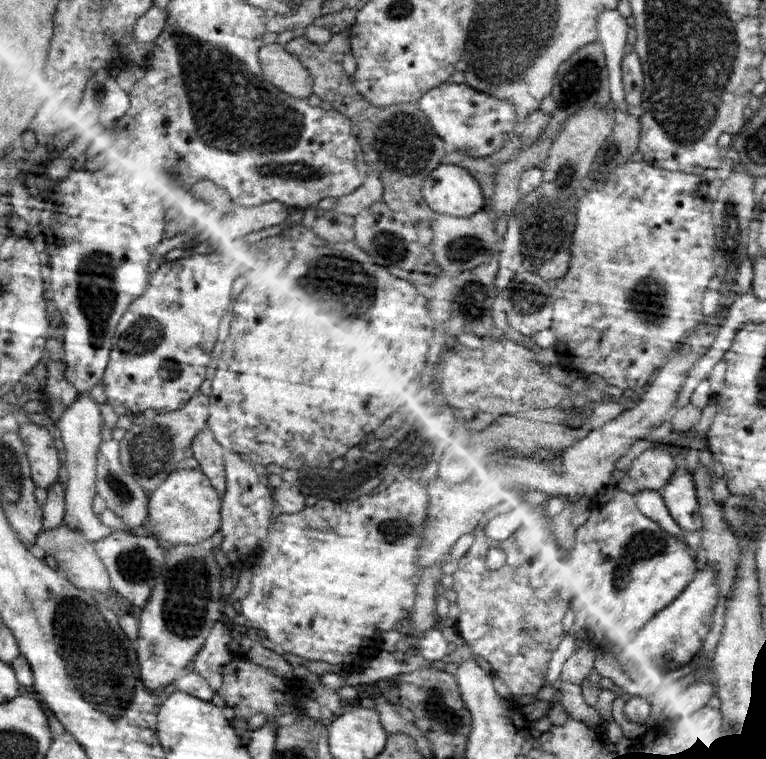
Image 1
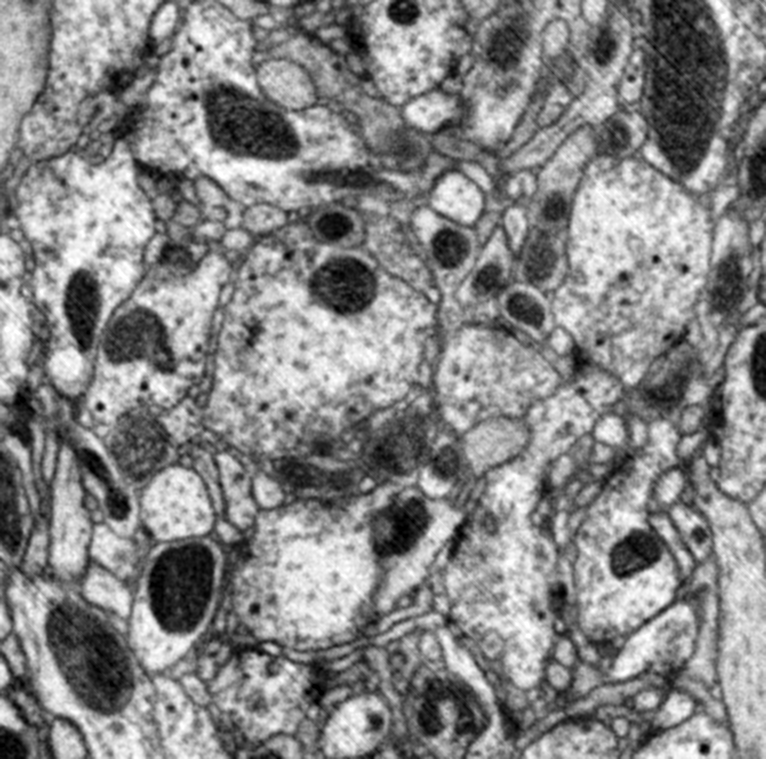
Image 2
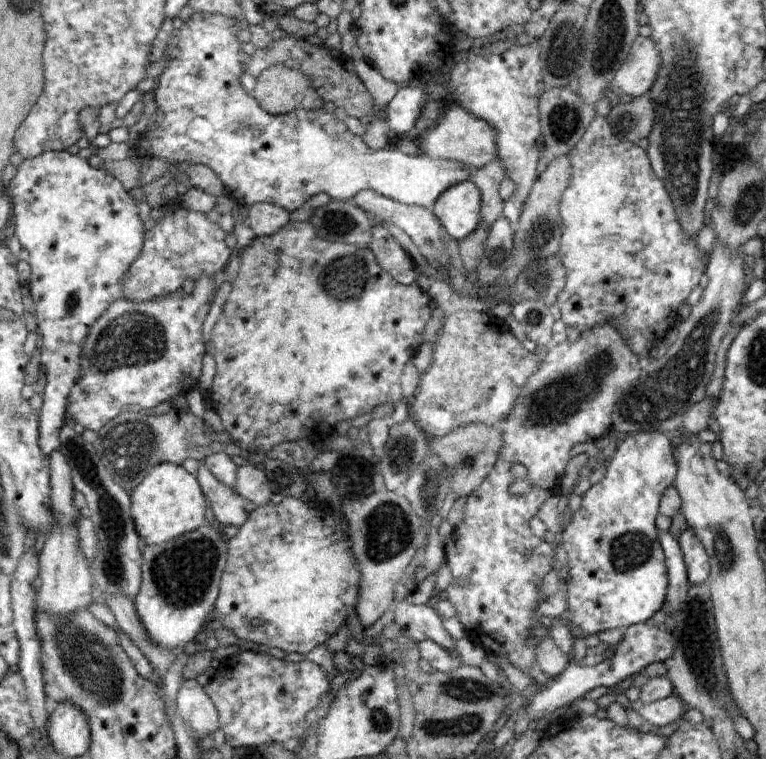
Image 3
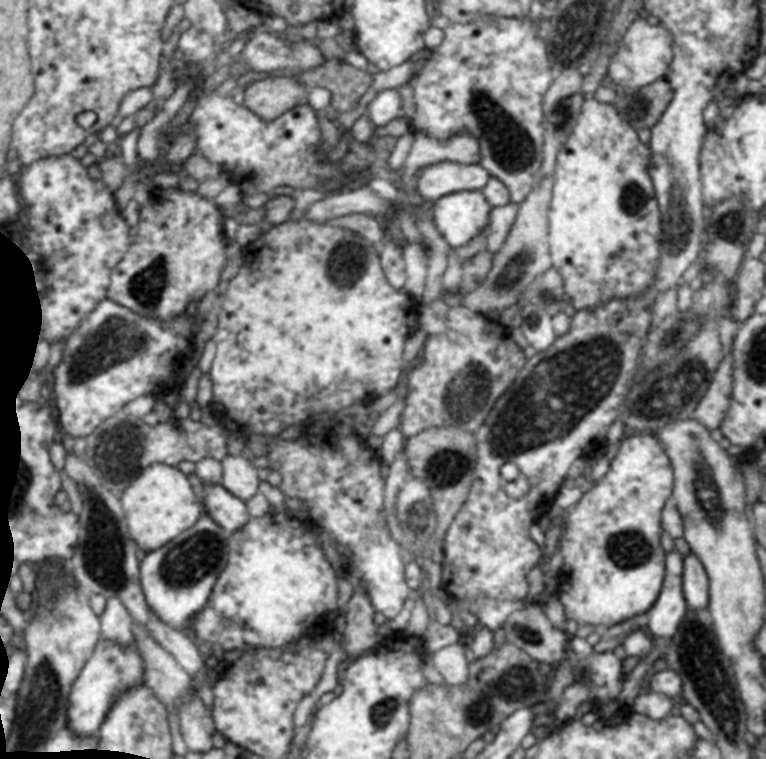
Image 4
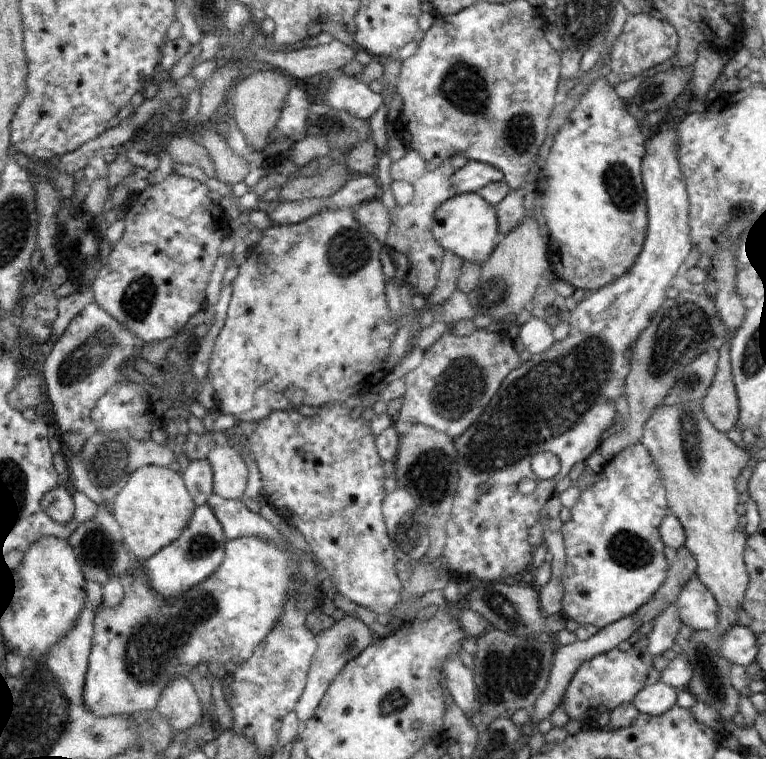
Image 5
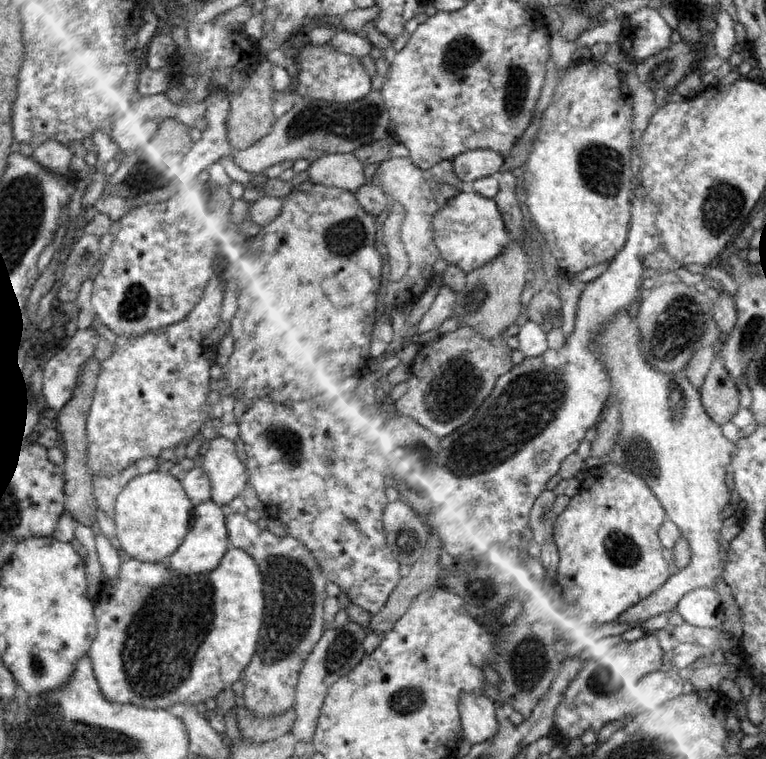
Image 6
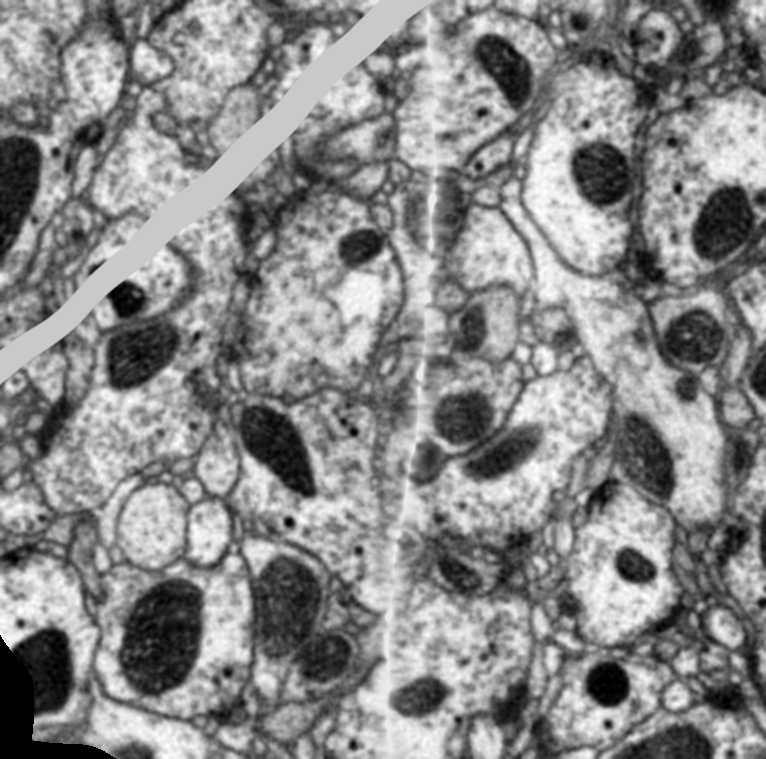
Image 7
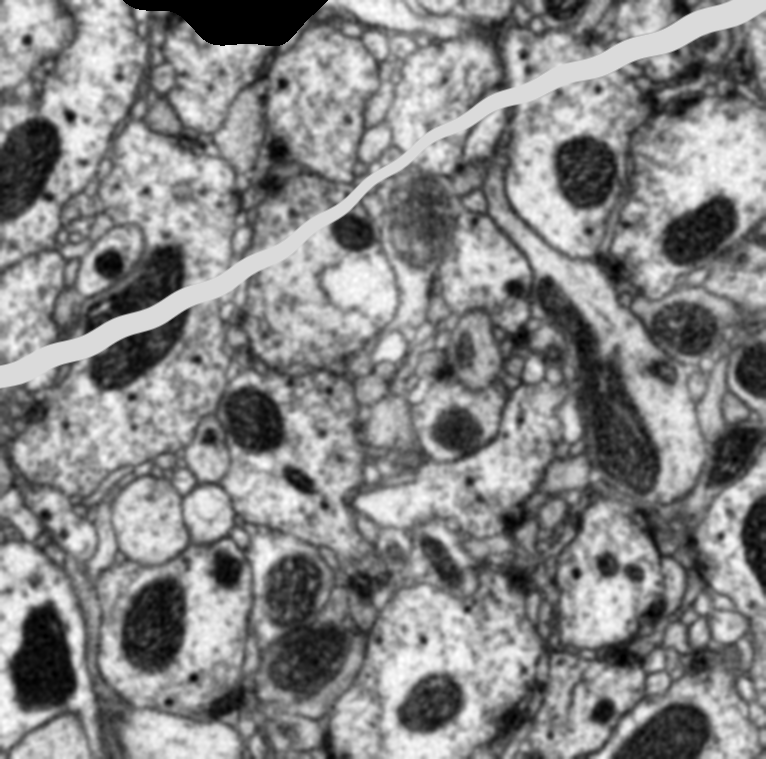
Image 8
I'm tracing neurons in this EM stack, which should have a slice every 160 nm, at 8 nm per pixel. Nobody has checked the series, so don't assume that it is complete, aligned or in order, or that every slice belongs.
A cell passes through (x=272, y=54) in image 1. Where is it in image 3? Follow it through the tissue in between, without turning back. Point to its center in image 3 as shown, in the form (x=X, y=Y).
(x=279, y=89)

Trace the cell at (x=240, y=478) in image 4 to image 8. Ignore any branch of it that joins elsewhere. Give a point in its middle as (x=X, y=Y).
(x=208, y=458)

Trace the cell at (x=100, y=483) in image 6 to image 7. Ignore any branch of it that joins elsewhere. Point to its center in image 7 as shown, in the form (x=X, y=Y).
(x=107, y=518)

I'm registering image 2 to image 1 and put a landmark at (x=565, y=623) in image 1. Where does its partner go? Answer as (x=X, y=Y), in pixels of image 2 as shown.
(x=561, y=620)

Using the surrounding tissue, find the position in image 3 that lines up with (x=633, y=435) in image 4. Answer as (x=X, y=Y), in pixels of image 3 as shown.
(x=633, y=435)

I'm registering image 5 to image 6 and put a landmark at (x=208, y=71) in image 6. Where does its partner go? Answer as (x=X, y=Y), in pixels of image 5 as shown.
(x=212, y=76)

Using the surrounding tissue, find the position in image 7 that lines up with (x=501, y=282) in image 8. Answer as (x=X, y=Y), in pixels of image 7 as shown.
(x=503, y=276)

